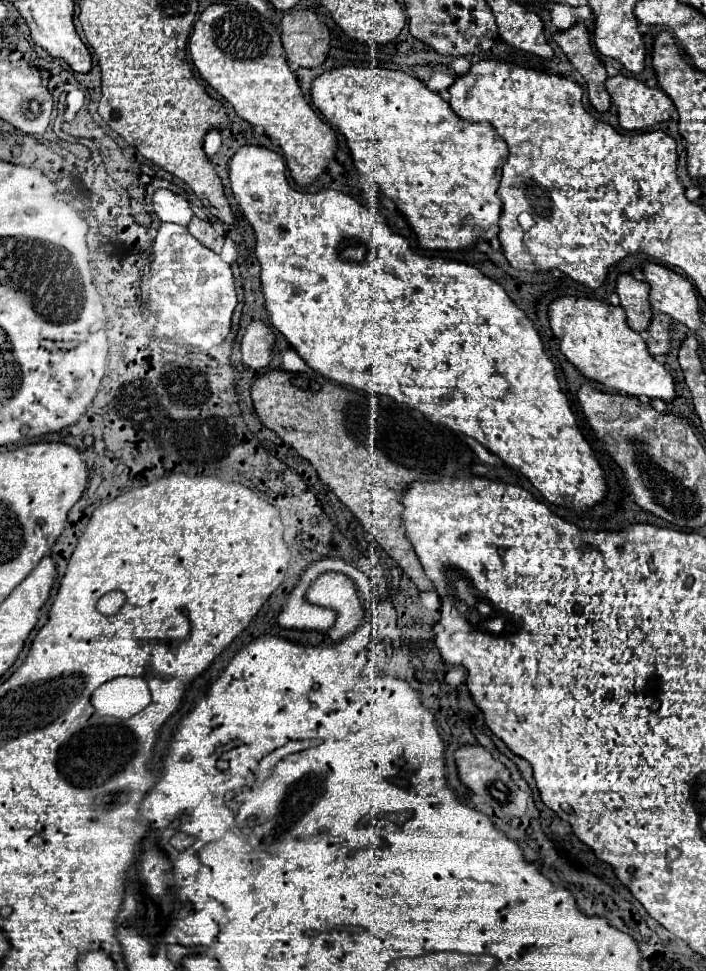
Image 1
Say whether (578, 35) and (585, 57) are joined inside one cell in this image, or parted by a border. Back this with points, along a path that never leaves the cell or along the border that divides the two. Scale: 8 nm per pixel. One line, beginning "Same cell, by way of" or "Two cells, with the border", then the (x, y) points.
Same cell, by way of (581, 45)

